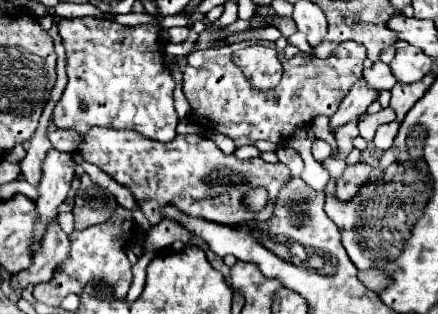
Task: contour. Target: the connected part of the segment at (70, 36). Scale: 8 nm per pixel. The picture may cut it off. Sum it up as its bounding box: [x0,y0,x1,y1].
[54,17,178,143]

